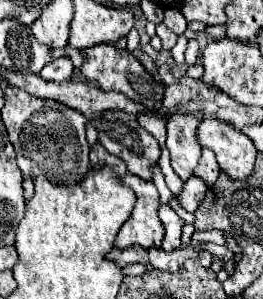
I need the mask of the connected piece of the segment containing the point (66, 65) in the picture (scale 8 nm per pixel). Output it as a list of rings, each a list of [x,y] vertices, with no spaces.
[[[60,57],[48,65],[44,65],[44,69],[40,71],[40,77],[46,81],[68,81],[74,73],[74,65],[68,57]]]

